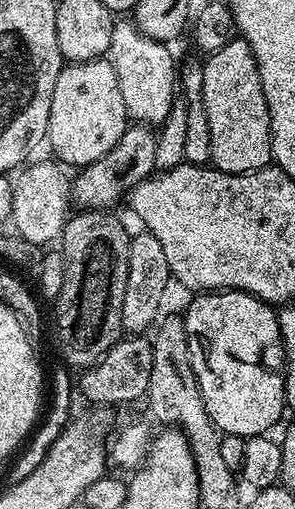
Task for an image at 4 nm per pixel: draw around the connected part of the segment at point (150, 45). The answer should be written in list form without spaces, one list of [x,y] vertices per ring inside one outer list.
[[[119,24],[114,31],[114,45],[109,56],[118,66],[122,87],[126,90],[126,104],[135,118],[158,127],[165,123],[176,108],[174,96],[178,93],[178,65],[170,54],[169,44],[157,41],[142,32],[137,24]]]

